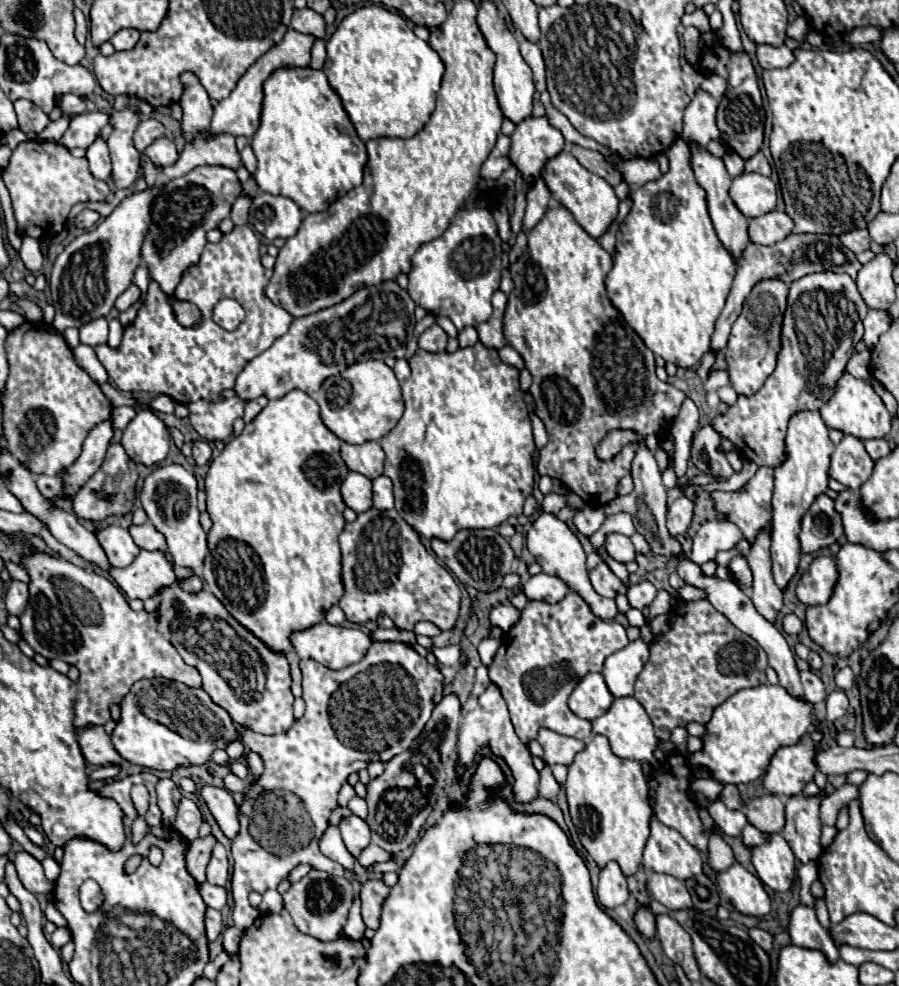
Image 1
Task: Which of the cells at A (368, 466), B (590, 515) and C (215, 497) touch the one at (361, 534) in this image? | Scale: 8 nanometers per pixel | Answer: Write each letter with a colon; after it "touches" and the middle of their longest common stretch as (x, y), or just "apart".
A: apart
B: apart
C: touches (340, 562)

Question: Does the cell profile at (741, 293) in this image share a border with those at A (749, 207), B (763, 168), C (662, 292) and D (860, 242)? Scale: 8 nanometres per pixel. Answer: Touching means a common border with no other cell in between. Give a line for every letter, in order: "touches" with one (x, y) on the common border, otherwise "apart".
A: apart
B: apart
C: touches (723, 306)
D: touches (846, 246)

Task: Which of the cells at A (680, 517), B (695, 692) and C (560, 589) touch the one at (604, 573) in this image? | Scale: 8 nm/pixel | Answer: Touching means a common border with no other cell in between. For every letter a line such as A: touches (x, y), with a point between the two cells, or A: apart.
A: apart
B: apart
C: apart

